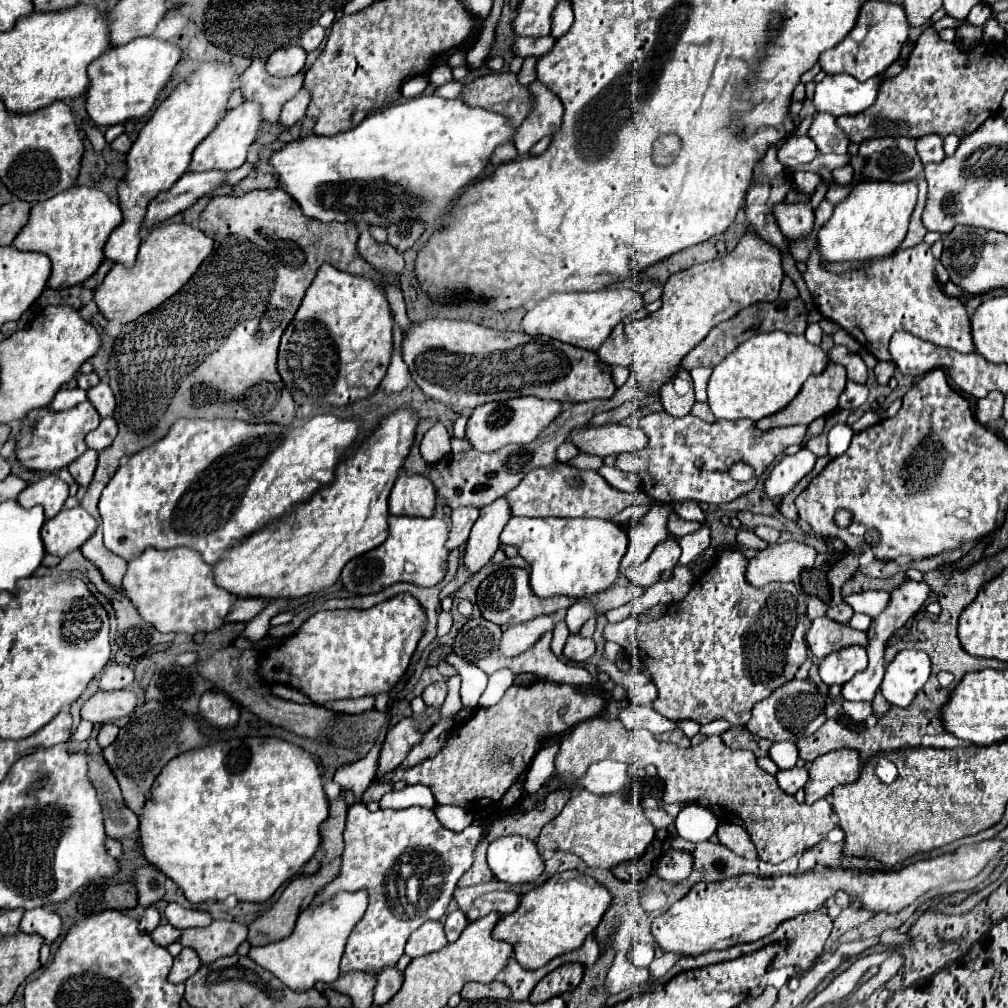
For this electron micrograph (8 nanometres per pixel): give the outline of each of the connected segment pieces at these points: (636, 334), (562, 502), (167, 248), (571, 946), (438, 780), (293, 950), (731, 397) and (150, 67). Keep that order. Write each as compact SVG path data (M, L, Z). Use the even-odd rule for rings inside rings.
M751 229L745 231L739 245L727 255L727 259L699 263L699 265L693 265L691 269L675 273L663 287L663 297L661 297L663 307L655 313L647 315L641 321L633 321L627 325L627 341L633 349L631 371L637 373L639 387L643 387L647 391L647 399L653 395L659 397L659 389L663 385L667 385L667 381L675 379L675 375L677 375L675 369L679 369L679 361L683 361L683 357L699 341L703 341L707 337L711 327L715 327L721 321L731 319L737 311L749 307L751 303L775 301L779 295L781 281L783 281L783 267L781 267L779 249L775 249L775 245L771 245L769 241L759 241L759 237L755 237L755 233L751 233Z
M553 463L549 467L539 467L527 473L521 483L505 495L511 503L511 513L517 517L597 517L597 519L611 519L615 513L623 511L629 505L649 505L651 497L643 491L627 493L617 491L615 487L607 485L597 471L581 471L569 467L565 463Z
M185 223L159 225L145 235L135 261L135 267L125 269L123 265L113 265L107 273L103 285L95 289L95 303L105 319L119 319L121 323L135 321L143 313L155 309L171 295L175 295L199 269L199 265L213 251L213 237Z
M563 871L547 879L541 887L525 893L515 913L501 917L493 929L493 937L513 945L515 959L527 969L539 969L547 961L571 953L597 929L613 897L593 877L579 871Z
M537 681L529 687L511 685L497 705L487 709L479 707L469 721L455 725L437 757L415 767L397 767L393 773L379 775L377 783L419 783L433 791L439 805L457 805L472 813L479 812L489 804L497 803L519 775L529 769L541 741L601 715L603 707L603 697L581 693L573 685L551 681ZM561 707L565 707L563 715L559 713Z
M365 891L339 893L335 899L319 907L307 907L301 913L291 937L287 937L285 941L263 945L263 947L251 947L249 957L257 961L257 965L261 965L263 969L279 977L291 991L309 991L317 981L333 983L339 977L339 961L345 949L347 937L353 925L363 917L365 909L367 909Z
M783 331L755 335L731 351L709 379L709 407L717 419L753 419L759 421L785 409L805 379L825 369L829 357L819 347L805 339L805 335L789 335Z
M139 37L127 45L113 47L89 65L91 87L87 91L87 113L95 125L111 127L143 117L155 103L161 89L171 79L183 53L179 45L157 37Z

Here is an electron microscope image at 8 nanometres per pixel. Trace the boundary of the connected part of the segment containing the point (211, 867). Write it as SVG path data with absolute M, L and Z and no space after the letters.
M243 737L243 739L229 739L219 741L207 747L199 747L193 751L183 753L181 757L171 759L169 765L165 765L163 773L157 777L157 783L153 785L153 797L145 805L145 813L141 817L139 833L143 841L143 855L145 859L155 865L159 871L163 871L167 877L171 877L179 889L185 893L185 897L191 903L201 901L225 901L229 895L235 895L237 901L251 901L251 903L265 903L285 881L289 881L297 871L315 855L317 847L321 845L321 825L329 817L329 801L323 789L323 767L317 757L307 753L305 749L287 743L279 737Z

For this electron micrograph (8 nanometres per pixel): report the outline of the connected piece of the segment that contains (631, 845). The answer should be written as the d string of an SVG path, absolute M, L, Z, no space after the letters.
M577 795L577 797L571 797L567 801L567 805L563 807L563 811L551 821L547 823L543 829L541 829L541 835L539 835L539 841L537 841L537 849L543 853L547 849L553 849L553 851L569 851L569 853L575 853L579 855L589 867L615 867L623 861L631 861L631 859L639 859L645 855L647 847L651 845L655 837L655 827L651 825L651 821L645 817L643 809L629 803L627 799L623 797L617 797L617 795Z

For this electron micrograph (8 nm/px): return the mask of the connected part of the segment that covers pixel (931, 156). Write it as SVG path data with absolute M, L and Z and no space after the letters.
M927 135L923 139L917 139L917 153L925 165L943 161L943 155L945 155L943 139L937 135Z

